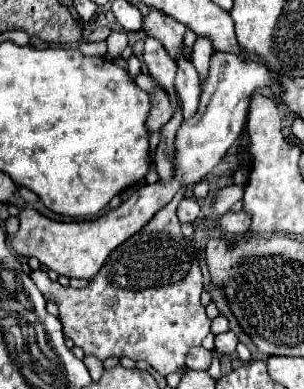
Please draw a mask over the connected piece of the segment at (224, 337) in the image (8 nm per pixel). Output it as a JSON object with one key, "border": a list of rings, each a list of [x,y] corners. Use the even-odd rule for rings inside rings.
{"border":[[[225,331],[225,333],[215,335],[215,349],[217,349],[221,355],[233,353],[235,347],[237,347],[237,335],[235,335],[233,331]]]}

